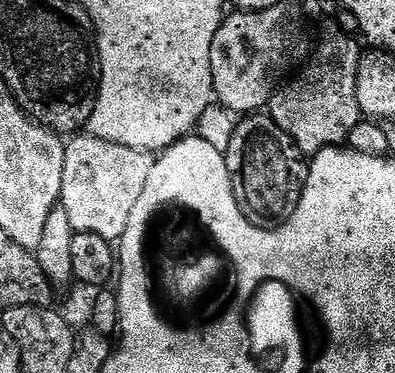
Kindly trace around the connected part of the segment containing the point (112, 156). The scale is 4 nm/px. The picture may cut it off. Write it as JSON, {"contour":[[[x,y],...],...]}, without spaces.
{"contour":[[[92,136],[74,137],[65,147],[63,188],[59,203],[60,209],[67,212],[67,220],[71,220],[74,231],[95,232],[95,236],[103,236],[108,242],[116,243],[123,236],[123,232],[127,232],[127,220],[151,177],[154,161],[154,155],[147,150],[127,148],[123,144],[99,140]]]}

